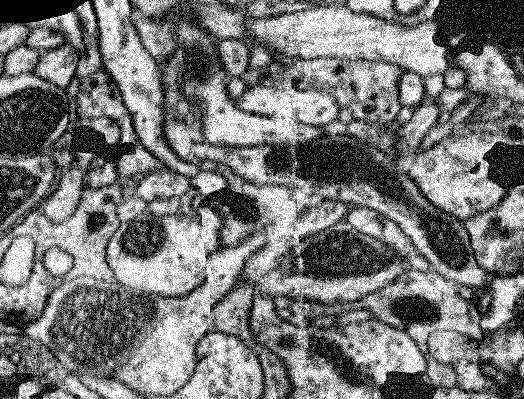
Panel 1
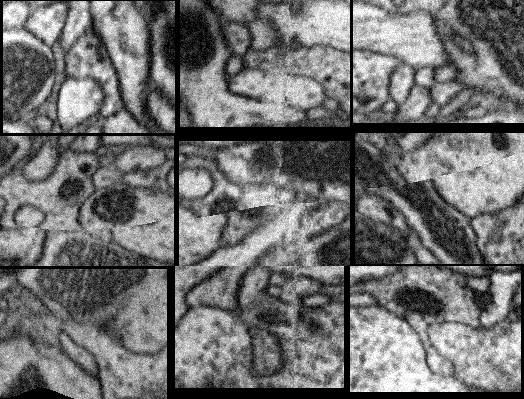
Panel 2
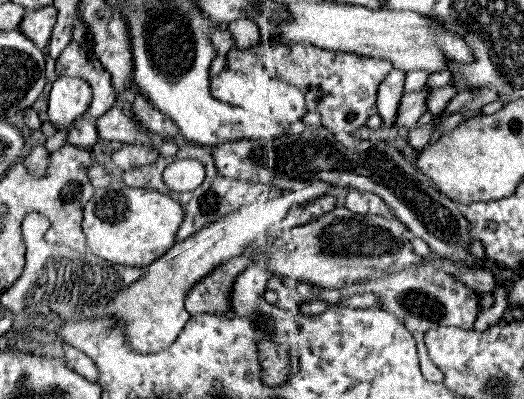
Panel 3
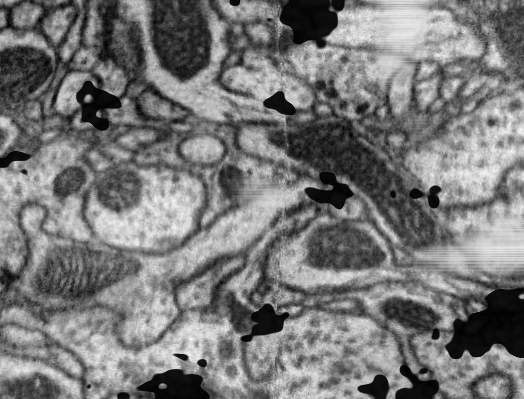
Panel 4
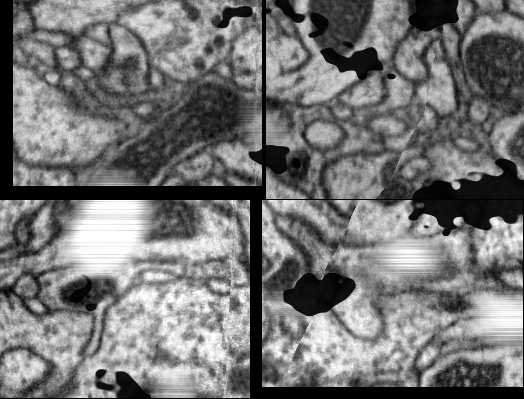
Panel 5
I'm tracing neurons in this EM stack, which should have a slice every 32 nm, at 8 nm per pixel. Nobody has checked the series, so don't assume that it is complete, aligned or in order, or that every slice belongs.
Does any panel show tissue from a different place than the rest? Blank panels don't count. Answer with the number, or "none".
none

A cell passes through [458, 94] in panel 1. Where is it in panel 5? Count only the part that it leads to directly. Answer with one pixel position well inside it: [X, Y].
[66, 60]

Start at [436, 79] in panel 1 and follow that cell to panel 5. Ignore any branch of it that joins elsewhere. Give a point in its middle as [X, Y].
[98, 33]

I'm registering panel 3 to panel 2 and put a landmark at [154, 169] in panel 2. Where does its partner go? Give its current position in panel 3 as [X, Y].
[151, 166]

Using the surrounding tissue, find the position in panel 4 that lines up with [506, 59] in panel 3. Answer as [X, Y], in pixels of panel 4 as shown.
[512, 51]

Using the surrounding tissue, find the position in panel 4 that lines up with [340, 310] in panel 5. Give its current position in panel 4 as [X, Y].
[170, 315]

